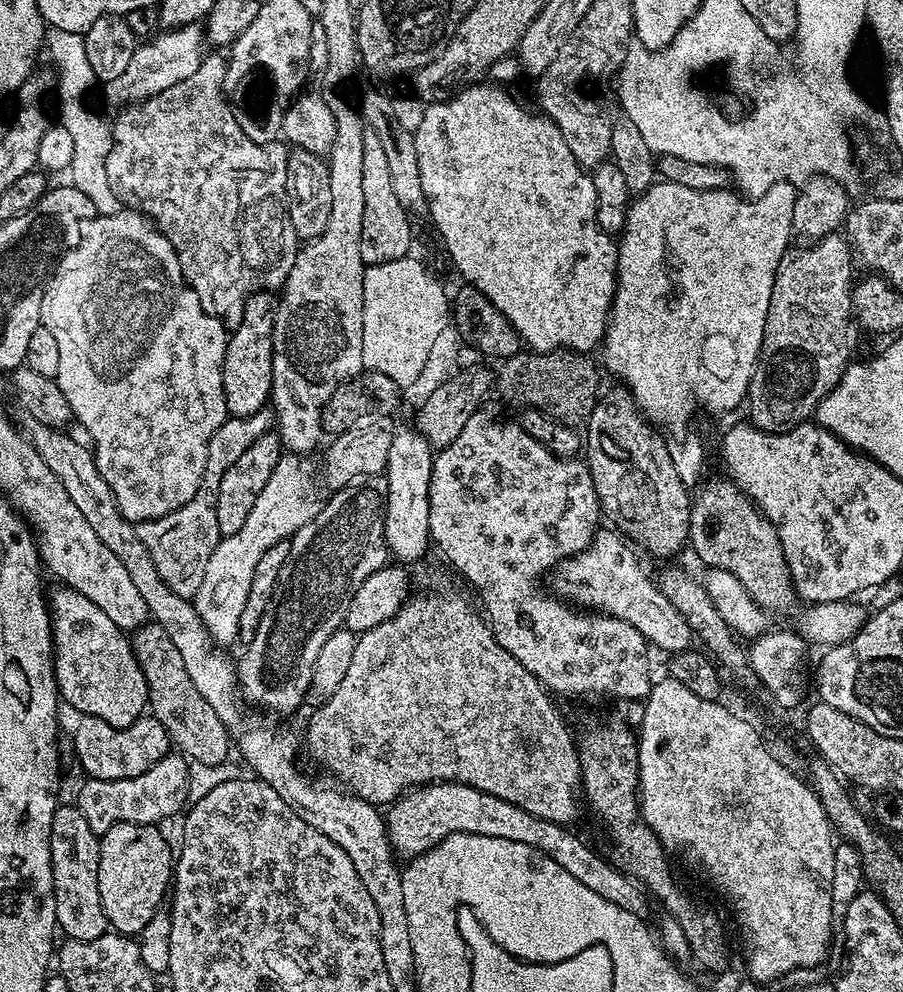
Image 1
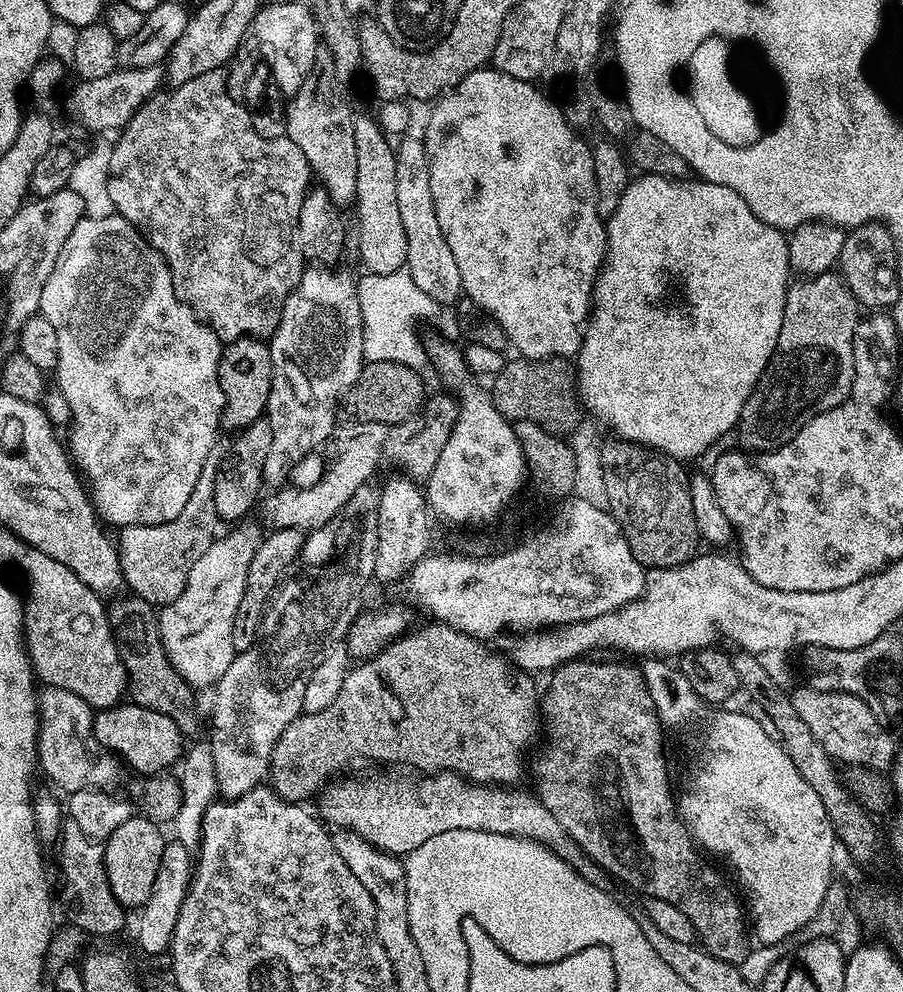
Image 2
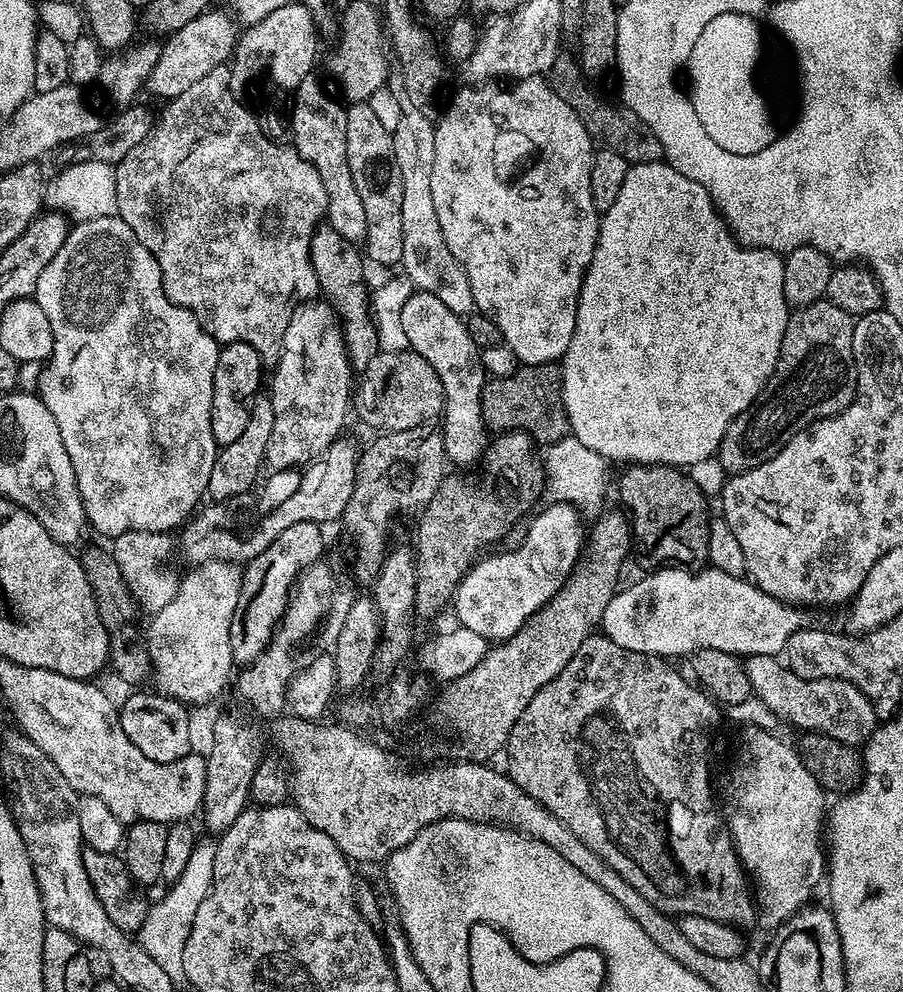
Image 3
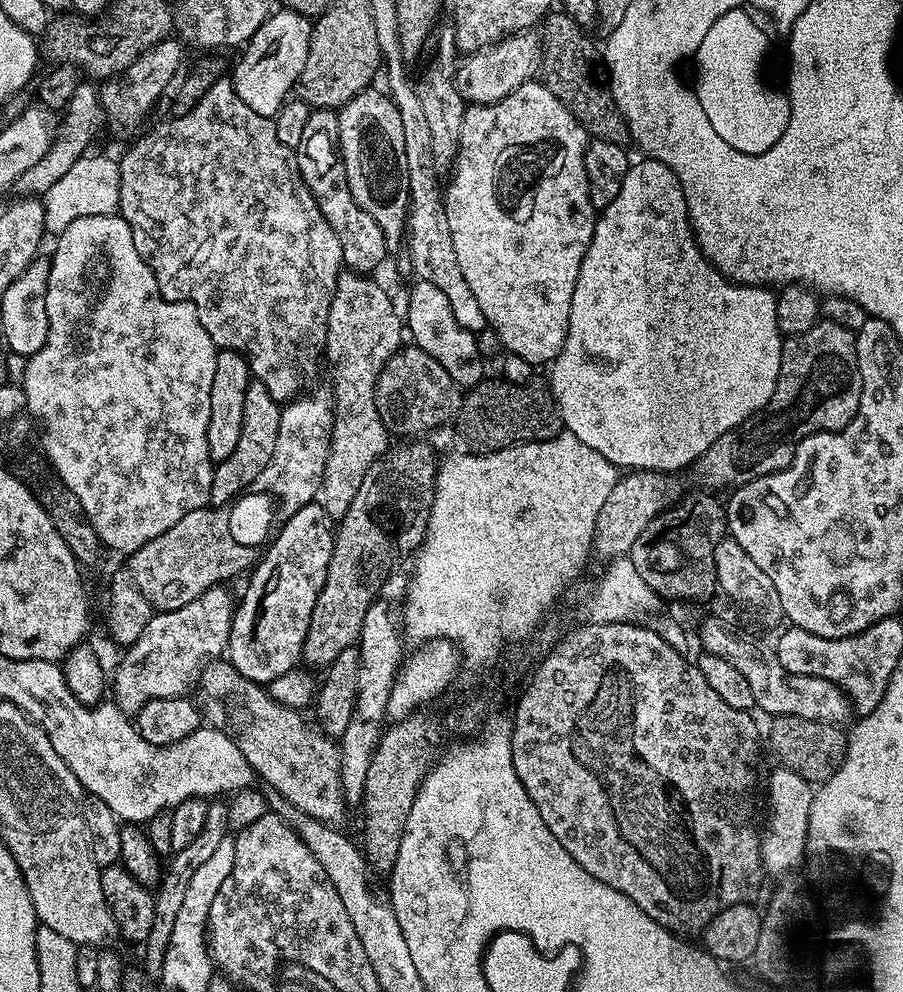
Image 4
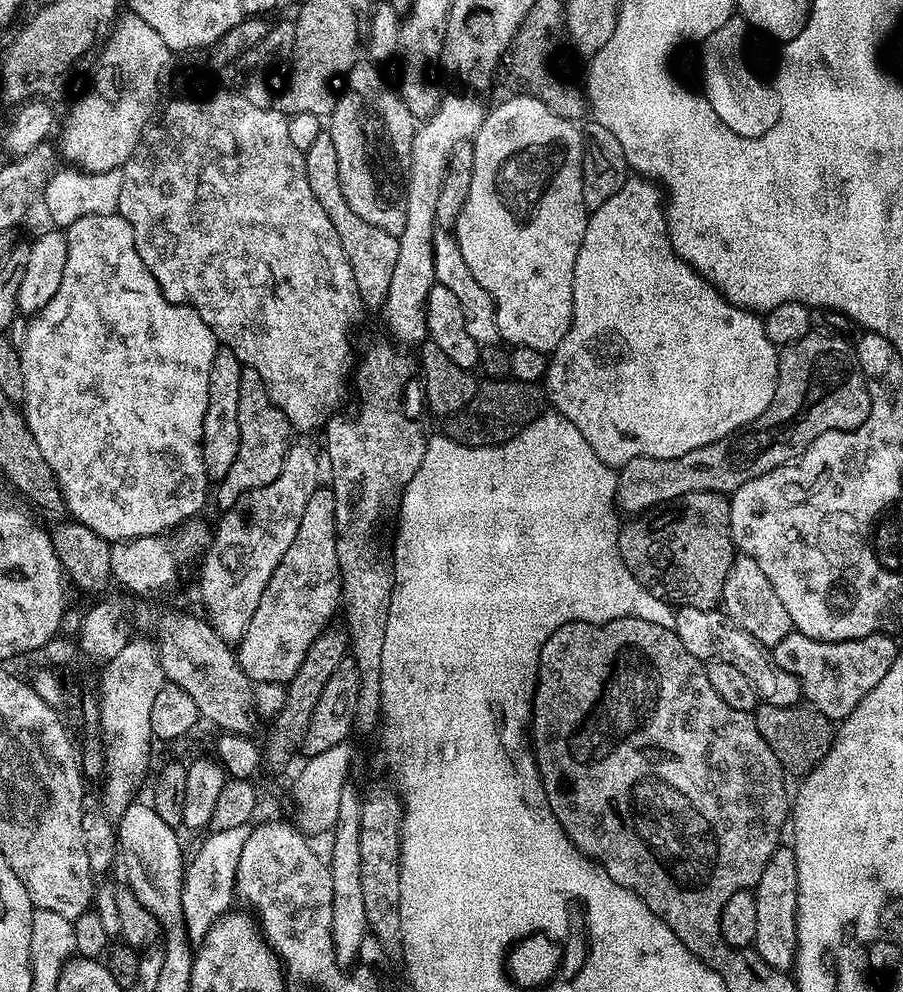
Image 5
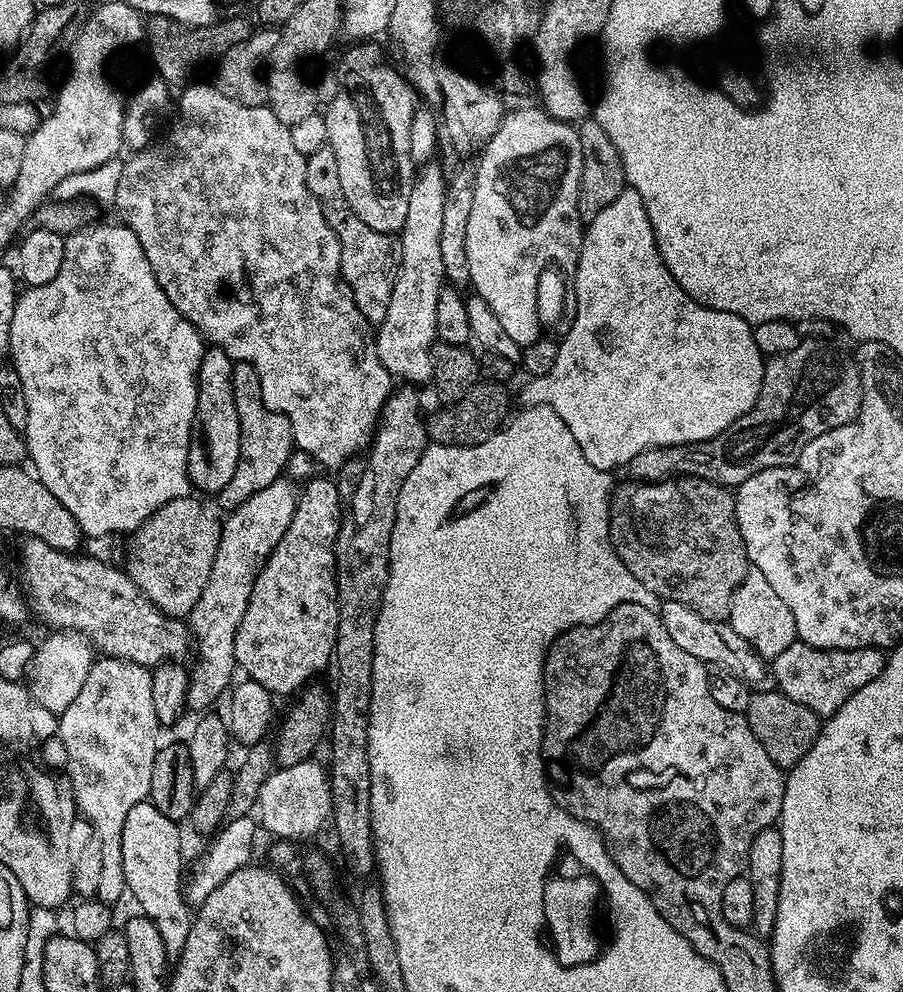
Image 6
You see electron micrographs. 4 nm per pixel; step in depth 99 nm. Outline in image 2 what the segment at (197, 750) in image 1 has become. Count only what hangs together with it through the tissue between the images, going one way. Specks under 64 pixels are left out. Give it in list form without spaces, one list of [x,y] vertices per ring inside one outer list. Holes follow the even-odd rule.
[[[139,598],[120,599],[113,599],[107,605],[108,621],[112,627],[112,637],[118,646],[118,654],[122,658],[122,666],[128,675],[131,703],[150,710],[158,710],[158,714],[166,714],[166,718],[174,718],[181,732],[191,734],[200,724],[199,718],[196,717],[197,693],[191,684],[185,682],[182,674],[174,670],[162,646],[157,609]]]

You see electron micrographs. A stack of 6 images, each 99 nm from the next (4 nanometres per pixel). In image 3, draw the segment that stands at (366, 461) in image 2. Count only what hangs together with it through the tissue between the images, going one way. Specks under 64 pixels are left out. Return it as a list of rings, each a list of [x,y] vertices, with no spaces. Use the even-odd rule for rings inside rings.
[[[348,434],[341,435],[326,449],[323,456],[311,461],[303,469],[296,493],[276,508],[263,513],[258,524],[243,538],[239,538],[230,529],[230,512],[225,503],[216,502],[204,510],[202,508],[187,521],[181,531],[182,552],[190,562],[189,565],[205,564],[212,560],[247,564],[262,554],[287,527],[306,521],[324,526],[328,526],[331,520],[339,521],[346,510],[346,502],[350,502],[350,496],[354,494],[356,467],[360,463],[361,451],[361,445],[356,445]]]

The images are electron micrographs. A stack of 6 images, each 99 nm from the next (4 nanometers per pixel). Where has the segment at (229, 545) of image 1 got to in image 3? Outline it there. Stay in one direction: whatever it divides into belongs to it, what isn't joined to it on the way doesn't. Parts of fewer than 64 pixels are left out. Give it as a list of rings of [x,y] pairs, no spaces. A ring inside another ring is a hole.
[[[212,560],[195,565],[190,571],[183,575],[176,597],[155,612],[149,619],[152,621],[146,624],[155,687],[185,706],[218,699],[233,679],[230,626],[244,581],[241,565],[230,561]]]

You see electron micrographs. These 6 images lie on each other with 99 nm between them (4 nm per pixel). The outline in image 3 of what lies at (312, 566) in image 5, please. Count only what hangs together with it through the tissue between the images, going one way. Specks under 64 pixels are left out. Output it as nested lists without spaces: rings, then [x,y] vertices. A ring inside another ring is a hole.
[[[314,521],[299,522],[287,527],[274,542],[243,569],[244,581],[238,594],[238,610],[230,626],[232,659],[237,665],[253,664],[272,641],[276,627],[284,616],[288,598],[300,577],[311,564],[317,563],[324,552],[325,529]]]

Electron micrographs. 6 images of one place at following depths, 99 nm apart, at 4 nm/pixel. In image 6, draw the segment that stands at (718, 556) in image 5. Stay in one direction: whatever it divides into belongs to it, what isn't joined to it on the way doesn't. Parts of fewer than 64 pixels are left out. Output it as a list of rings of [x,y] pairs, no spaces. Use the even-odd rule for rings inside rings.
[[[677,476],[667,480],[653,480],[651,488],[628,488],[628,492],[620,493],[620,508],[616,508],[616,524],[613,525],[613,532],[616,532],[616,544],[619,544],[620,555],[624,556],[624,561],[631,565],[632,572],[636,573],[636,578],[646,590],[653,592],[661,601],[673,600],[682,602],[682,606],[690,606],[703,616],[720,618],[725,615],[732,601],[732,595],[737,586],[742,582],[742,578],[748,573],[750,567],[748,555],[742,542],[742,534],[738,530],[736,521],[736,498],[735,495],[725,485],[715,484],[709,480],[703,480],[697,476]]]

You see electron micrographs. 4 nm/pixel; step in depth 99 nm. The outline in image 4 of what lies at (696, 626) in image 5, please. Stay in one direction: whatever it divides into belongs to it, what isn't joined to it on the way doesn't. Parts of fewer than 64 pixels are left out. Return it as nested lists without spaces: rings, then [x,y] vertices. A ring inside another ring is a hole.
[[[708,620],[698,631],[698,644],[707,655],[726,658],[742,673],[750,691],[754,694],[754,702],[759,711],[769,712],[769,717],[797,716],[811,720],[827,720],[837,726],[843,725],[844,719],[853,715],[852,703],[842,689],[834,686],[834,682],[826,682],[826,678],[814,678],[806,674],[790,674],[782,662],[778,662],[775,651],[771,647],[763,648],[756,640],[727,628],[720,620]]]

